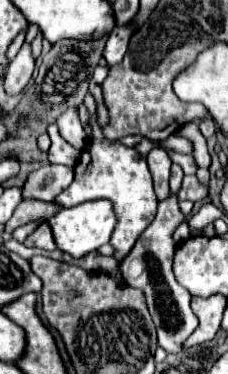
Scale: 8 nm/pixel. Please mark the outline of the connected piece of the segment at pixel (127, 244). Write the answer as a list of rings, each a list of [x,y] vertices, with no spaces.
[[[97,113],[91,117],[91,137],[81,153],[79,163],[75,165],[75,179],[63,193],[55,197],[55,203],[71,207],[93,199],[109,199],[113,203],[113,211],[117,215],[117,237],[111,237],[111,245],[115,247],[113,257],[121,263],[139,239],[139,235],[153,221],[157,213],[157,197],[153,191],[153,181],[145,157],[137,149],[129,149],[123,143],[105,139],[103,127],[97,123]]]

